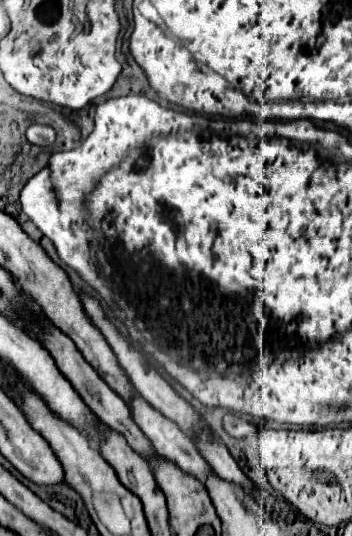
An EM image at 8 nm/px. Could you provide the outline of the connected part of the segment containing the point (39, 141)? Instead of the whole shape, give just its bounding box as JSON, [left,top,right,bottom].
[26,123,56,147]

